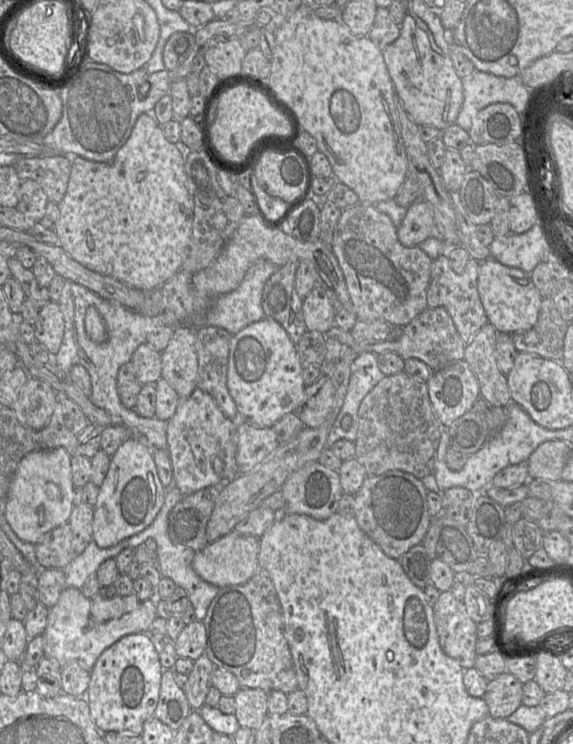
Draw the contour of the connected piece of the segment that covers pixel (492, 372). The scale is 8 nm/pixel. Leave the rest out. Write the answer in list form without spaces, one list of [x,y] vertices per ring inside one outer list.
[[[488,322],[466,344],[464,361],[466,361],[475,374],[480,388],[480,397],[491,407],[505,407],[511,401],[507,375],[504,375],[497,364],[496,341],[498,332]]]

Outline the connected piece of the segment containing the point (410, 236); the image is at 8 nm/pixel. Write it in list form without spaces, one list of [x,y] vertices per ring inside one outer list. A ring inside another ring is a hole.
[[[423,199],[407,208],[407,213],[398,227],[398,239],[406,247],[419,246],[435,234],[435,222],[431,205]]]

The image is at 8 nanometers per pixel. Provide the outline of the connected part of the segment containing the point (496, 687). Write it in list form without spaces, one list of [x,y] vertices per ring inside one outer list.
[[[505,671],[488,681],[483,695],[494,718],[507,718],[522,704],[522,683],[510,672]]]

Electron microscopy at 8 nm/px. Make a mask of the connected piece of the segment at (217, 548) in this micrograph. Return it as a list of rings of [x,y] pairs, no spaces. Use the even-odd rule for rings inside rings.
[[[232,530],[197,551],[192,561],[192,568],[204,581],[219,588],[240,585],[250,580],[260,569],[259,547],[260,538],[243,536]]]

